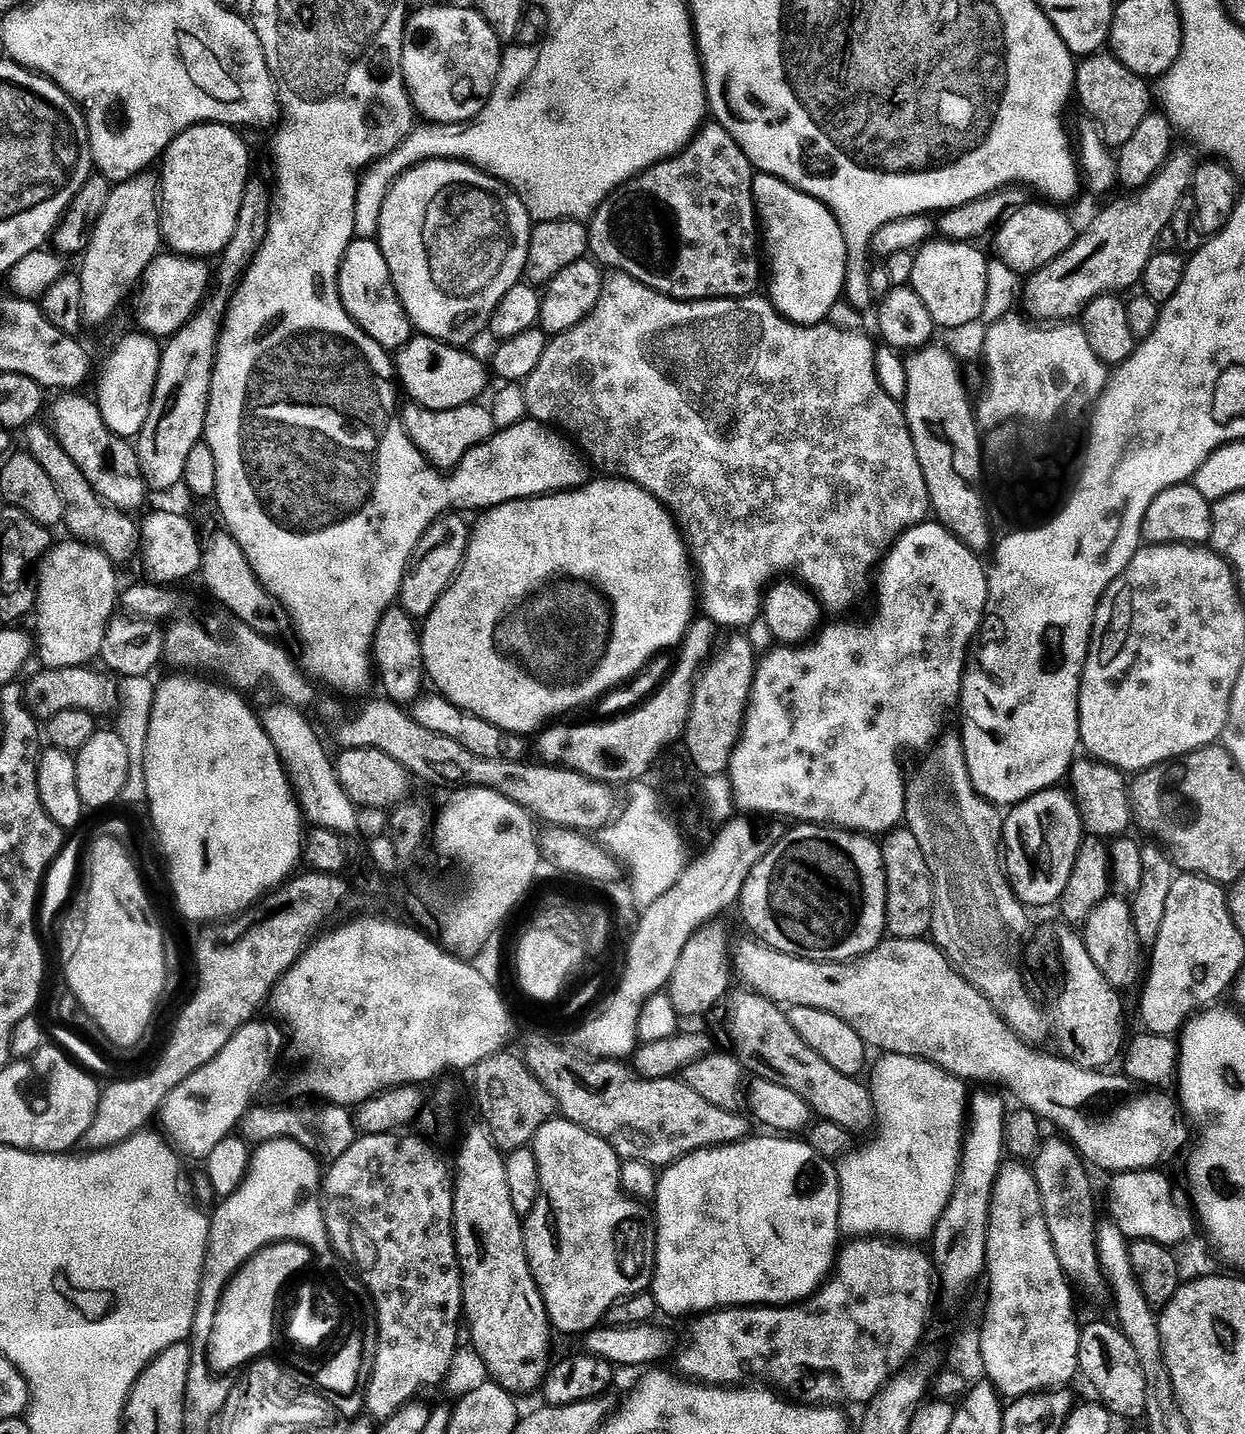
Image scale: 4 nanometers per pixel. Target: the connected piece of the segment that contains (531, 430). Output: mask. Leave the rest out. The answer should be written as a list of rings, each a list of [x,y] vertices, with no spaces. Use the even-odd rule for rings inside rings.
[[[529,418],[497,431],[485,444],[479,444],[462,458],[456,467],[458,474],[454,474],[452,480],[452,484],[460,484],[456,500],[452,500],[452,509],[460,514],[479,513],[506,502],[528,500],[531,496],[570,492],[589,483],[587,467],[585,457],[557,429]]]

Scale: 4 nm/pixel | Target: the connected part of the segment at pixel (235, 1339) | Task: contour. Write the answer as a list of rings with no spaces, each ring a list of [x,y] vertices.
[[[284,1244],[284,1248],[272,1248],[272,1252],[256,1256],[256,1260],[240,1272],[236,1284],[228,1288],[224,1308],[220,1308],[220,1320],[216,1320],[216,1336],[212,1336],[212,1364],[216,1364],[216,1368],[245,1364],[248,1356],[260,1352],[260,1348],[268,1344],[268,1324],[272,1324],[272,1300],[276,1300],[276,1288],[280,1288],[280,1284],[284,1284],[284,1276],[288,1276],[288,1272],[296,1272],[304,1260],[308,1260],[308,1252],[304,1252],[304,1248]]]

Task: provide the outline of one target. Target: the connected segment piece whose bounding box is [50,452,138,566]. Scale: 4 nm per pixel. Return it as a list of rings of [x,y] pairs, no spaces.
[[[60,452],[58,458],[65,464],[65,468],[50,471],[50,482],[54,482],[60,488],[62,502],[64,503],[64,523],[65,529],[69,528],[71,535],[75,539],[82,540],[86,544],[95,544],[103,549],[111,558],[112,563],[123,566],[128,559],[135,557],[138,552],[138,524],[132,521],[133,517],[127,512],[104,503],[97,496],[96,491],[88,487],[86,474],[74,466],[74,458],[70,454]]]

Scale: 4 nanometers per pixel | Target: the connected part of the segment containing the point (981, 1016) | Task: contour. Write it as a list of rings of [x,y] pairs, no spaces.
[[[885,938],[878,947],[870,950],[870,954],[849,960],[846,964],[817,964],[815,960],[803,960],[751,942],[741,948],[739,955],[735,955],[734,968],[737,973],[740,971],[741,978],[748,983],[745,985],[751,991],[788,1008],[810,1006],[814,1010],[826,1010],[826,1014],[834,1014],[834,1018],[842,1018],[842,1022],[850,1025],[864,1039],[865,1045],[873,1049],[881,1048],[881,1053],[913,1056],[914,1059],[937,1064],[943,1072],[949,1072],[965,1082],[981,1080],[984,1086],[1001,1084],[1020,1099],[1017,1101],[1023,1107],[1036,1113],[1041,1121],[1048,1123],[1049,1120],[1057,1124],[1089,1165],[1097,1164],[1108,1174],[1147,1172],[1160,1166],[1168,1147],[1176,1140],[1178,1106],[1173,1097],[1171,1100],[1163,1096],[1163,1091],[1148,1090],[1144,1092],[1145,1096],[1128,1096],[1124,1100],[1124,1091],[1130,1088],[1130,1084],[1123,1075],[1104,1076],[1108,1074],[1072,1064],[1056,1054],[1047,1056],[1040,1052],[1044,1050],[1028,1044],[1008,1027],[992,1003],[965,976],[960,975],[953,961],[928,942],[924,938]]]

